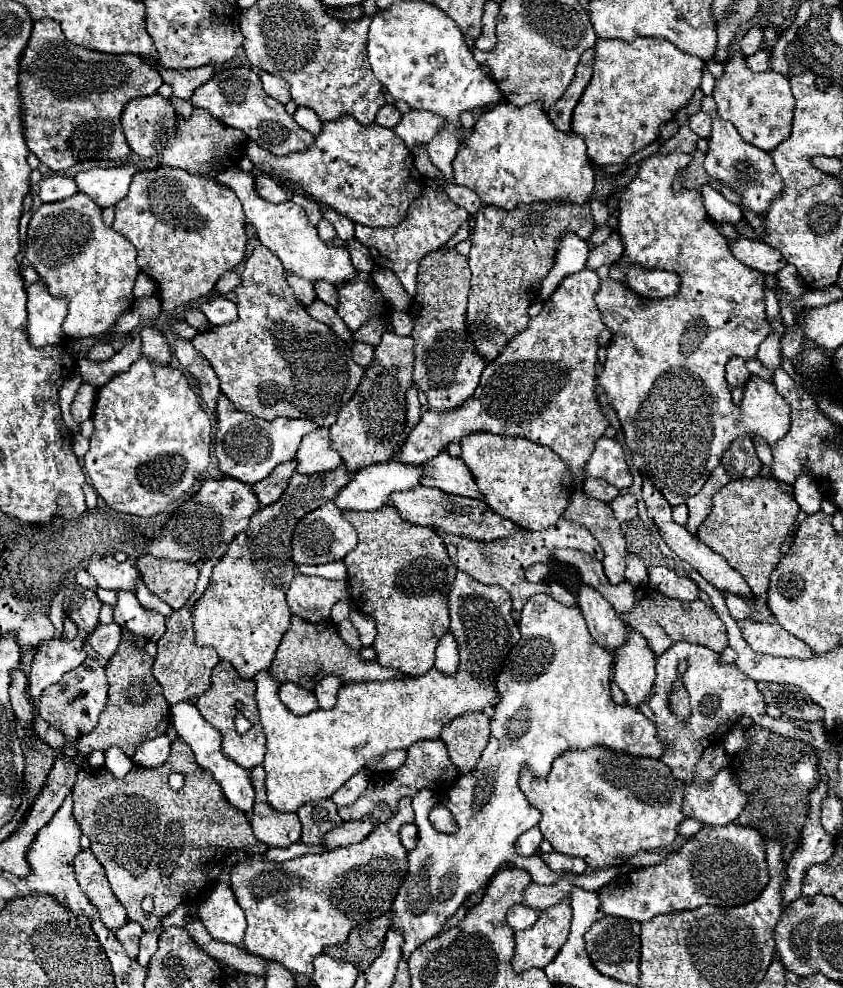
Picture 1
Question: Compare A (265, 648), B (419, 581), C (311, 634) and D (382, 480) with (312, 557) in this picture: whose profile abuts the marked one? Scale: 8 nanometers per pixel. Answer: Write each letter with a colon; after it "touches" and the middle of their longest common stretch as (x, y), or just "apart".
A: touches (296, 524)
B: touches (354, 529)
C: apart
D: touches (336, 506)

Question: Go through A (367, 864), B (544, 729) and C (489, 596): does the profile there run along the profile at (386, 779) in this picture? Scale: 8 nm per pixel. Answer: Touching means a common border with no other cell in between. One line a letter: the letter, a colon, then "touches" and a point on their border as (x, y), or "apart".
A: touches (396, 809)
B: touches (451, 789)
C: touches (422, 739)

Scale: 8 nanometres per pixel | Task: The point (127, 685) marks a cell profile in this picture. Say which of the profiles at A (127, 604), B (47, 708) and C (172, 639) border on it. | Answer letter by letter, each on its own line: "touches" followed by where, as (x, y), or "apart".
A: touches (135, 634)
B: touches (102, 710)
C: touches (159, 683)

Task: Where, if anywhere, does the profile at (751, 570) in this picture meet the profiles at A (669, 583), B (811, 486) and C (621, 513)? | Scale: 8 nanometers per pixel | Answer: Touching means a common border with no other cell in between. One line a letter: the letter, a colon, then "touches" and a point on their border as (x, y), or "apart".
A: apart
B: touches (796, 501)
C: apart

